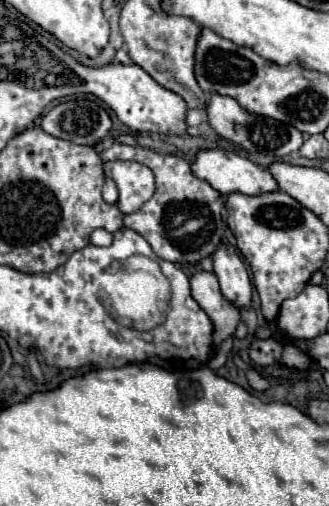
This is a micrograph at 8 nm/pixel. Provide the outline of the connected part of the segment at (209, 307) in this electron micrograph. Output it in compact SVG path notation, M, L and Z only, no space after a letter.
M196 272L190 278L192 298L214 322L214 344L218 346L224 338L232 336L240 322L240 310L228 302L218 286L218 278L212 272Z

